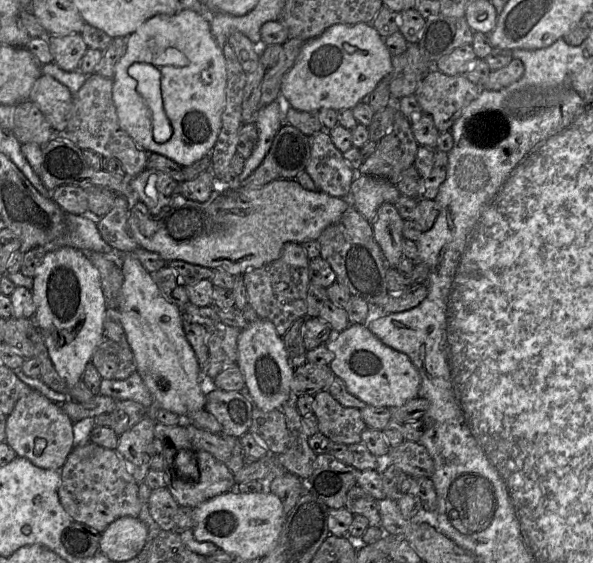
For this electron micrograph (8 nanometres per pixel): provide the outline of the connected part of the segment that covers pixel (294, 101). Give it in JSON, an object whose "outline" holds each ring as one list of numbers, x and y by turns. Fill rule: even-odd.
{"outline":[[372,23,336,24,320,36,305,42,296,61,282,79,280,94,300,111,353,109,392,71,392,55]]}

